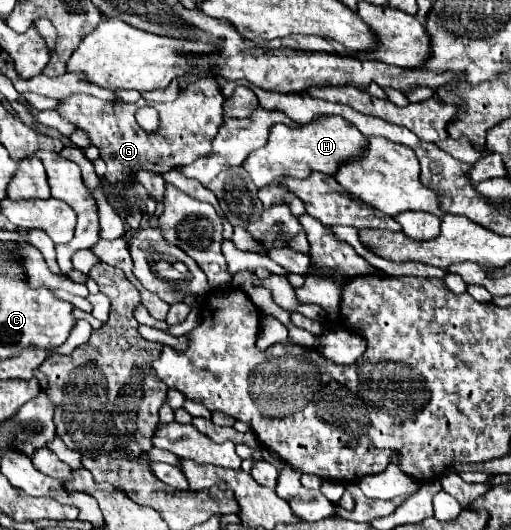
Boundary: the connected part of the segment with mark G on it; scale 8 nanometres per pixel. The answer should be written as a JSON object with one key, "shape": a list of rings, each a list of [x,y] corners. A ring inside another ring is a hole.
{"shape":[[[208,76],[184,88],[182,96],[178,96],[174,102],[156,106],[160,114],[160,126],[152,134],[144,132],[134,118],[140,104],[126,104],[122,100],[116,100],[102,106],[102,100],[94,96],[72,94],[70,98],[64,98],[56,106],[56,112],[76,128],[88,132],[90,142],[100,150],[100,158],[108,166],[104,182],[112,190],[122,192],[136,184],[136,174],[140,170],[166,174],[176,166],[186,166],[196,158],[210,154],[212,140],[224,122],[222,104],[224,98],[220,92],[220,84],[214,76]]]}

